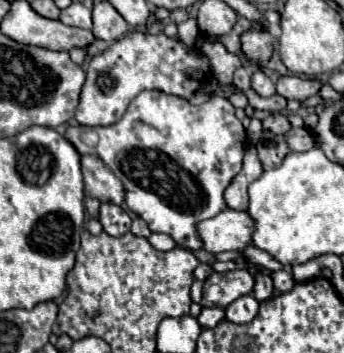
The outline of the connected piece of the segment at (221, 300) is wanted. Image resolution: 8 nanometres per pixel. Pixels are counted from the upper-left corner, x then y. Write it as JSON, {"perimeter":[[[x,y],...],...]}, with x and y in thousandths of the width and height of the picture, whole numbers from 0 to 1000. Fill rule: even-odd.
{"perimeter":[[[672,765],[672,771],[648,771],[648,776],[613,776],[590,799],[590,844],[578,861],[654,873],[695,839],[730,833],[735,805],[741,805],[741,793],[724,765]]]}

